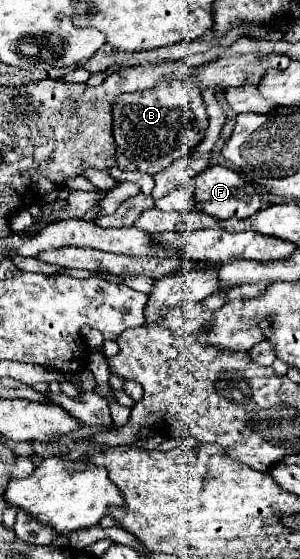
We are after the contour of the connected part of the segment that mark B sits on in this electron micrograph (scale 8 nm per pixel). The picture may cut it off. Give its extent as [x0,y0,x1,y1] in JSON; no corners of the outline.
[112,79,208,175]

